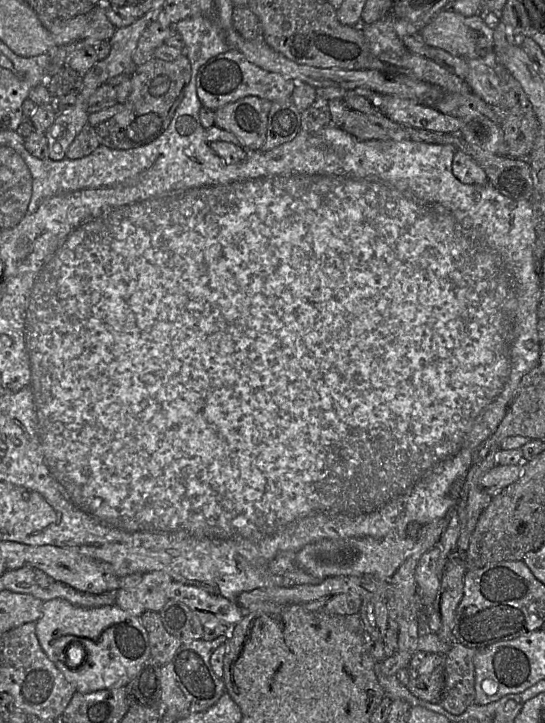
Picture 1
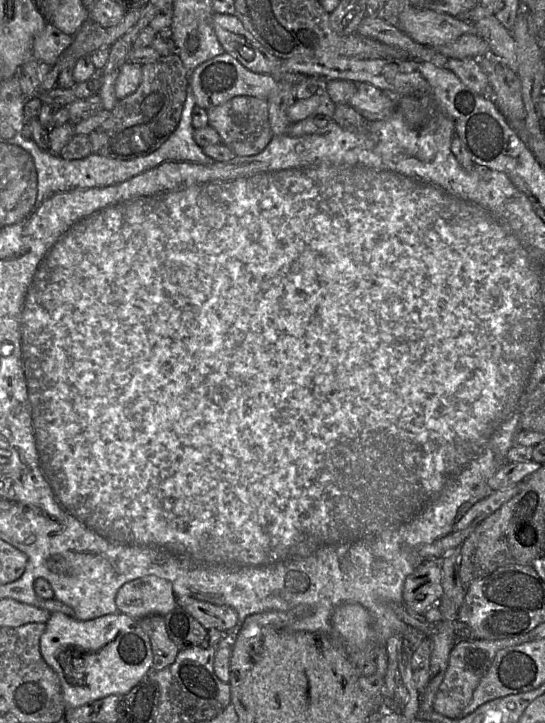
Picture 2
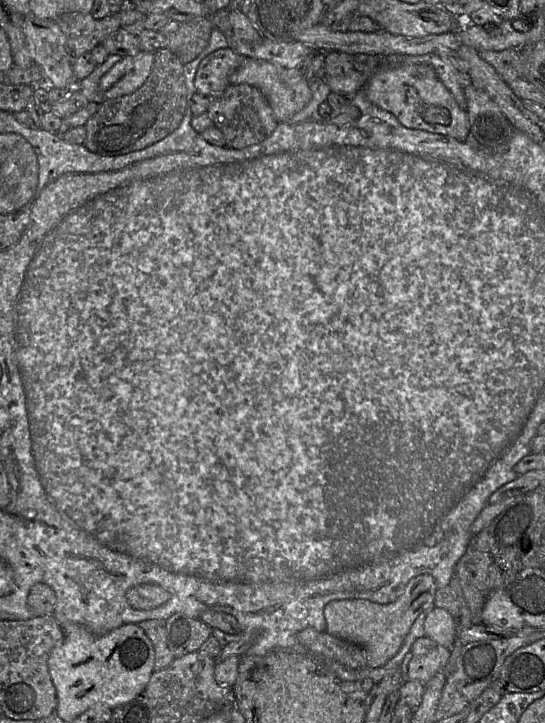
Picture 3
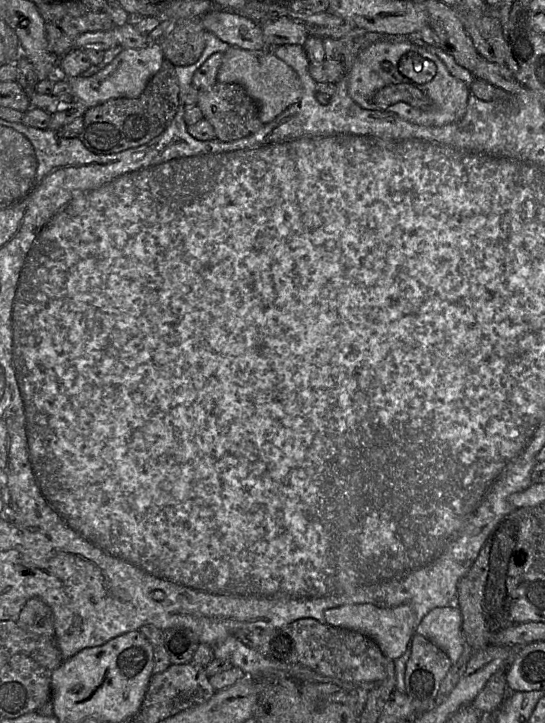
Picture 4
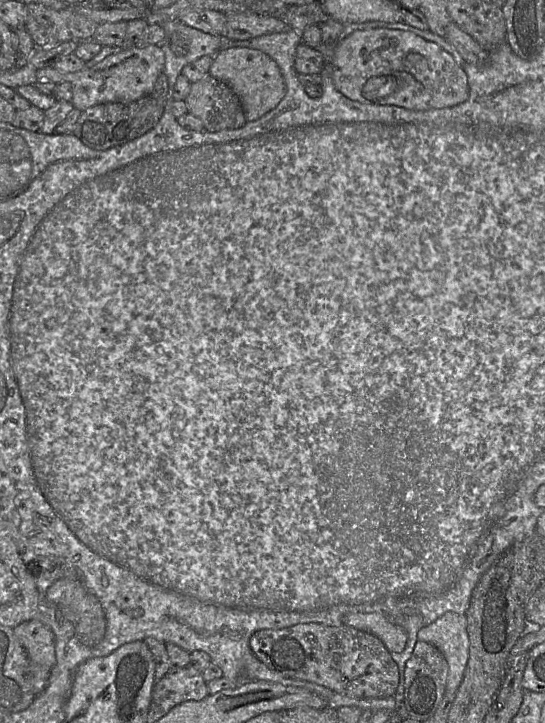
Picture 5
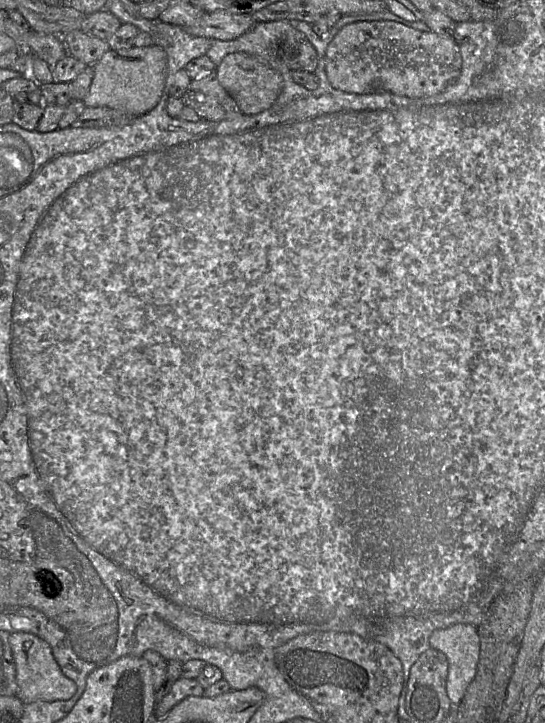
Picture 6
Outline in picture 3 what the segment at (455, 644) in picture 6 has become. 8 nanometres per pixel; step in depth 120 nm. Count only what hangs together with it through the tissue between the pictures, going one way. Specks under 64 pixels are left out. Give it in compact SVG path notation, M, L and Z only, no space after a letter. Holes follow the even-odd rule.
M435 606L426 612L424 631L427 637L450 650L457 640L457 629L452 615L440 607Z

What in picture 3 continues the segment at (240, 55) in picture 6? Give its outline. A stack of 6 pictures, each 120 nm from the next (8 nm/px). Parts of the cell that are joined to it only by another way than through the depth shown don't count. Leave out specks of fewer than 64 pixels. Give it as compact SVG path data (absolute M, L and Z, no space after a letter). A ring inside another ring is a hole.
M244 58L242 64L230 76L229 84L249 84L258 88L269 101L275 120L278 123L292 118L296 113L301 111L312 98L308 82L302 76L302 71L300 72L297 69L285 69L264 60Z

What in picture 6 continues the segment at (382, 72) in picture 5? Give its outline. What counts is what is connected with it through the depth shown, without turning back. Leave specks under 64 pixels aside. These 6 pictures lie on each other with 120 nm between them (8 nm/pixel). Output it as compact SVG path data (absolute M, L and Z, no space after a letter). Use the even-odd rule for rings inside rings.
M361 21L343 27L329 43L326 75L337 90L354 94L389 92L427 98L442 92L461 73L462 58L453 38L394 21Z

